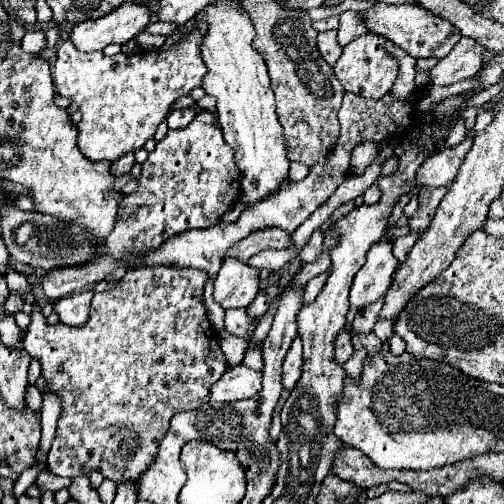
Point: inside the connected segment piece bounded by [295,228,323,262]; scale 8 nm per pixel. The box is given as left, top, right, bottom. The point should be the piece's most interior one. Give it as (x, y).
(310, 252)

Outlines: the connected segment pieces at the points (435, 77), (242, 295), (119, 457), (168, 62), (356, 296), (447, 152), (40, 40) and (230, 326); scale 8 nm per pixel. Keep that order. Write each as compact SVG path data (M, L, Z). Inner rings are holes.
M461 38L459 44L455 44L455 48L429 72L431 84L449 86L475 76L477 70L483 66L483 52L485 50L479 48L479 44L473 44L473 40Z
M227 258L213 282L213 298L219 306L227 308L249 308L251 302L255 300L259 290L259 270L249 268L245 262L235 260L235 258Z
M151 266L151 268L139 268L139 270L127 270L127 274L117 282L117 286L109 292L95 294L95 302L89 314L89 320L79 326L79 328L67 328L63 324L53 324L49 326L45 318L41 316L39 304L33 306L33 322L27 328L27 336L23 340L25 352L41 362L41 376L45 378L45 390L53 392L61 398L61 416L57 422L57 436L53 440L53 446L47 454L47 466L53 474L57 476L67 476L67 478L77 478L77 476L87 476L91 470L99 470L107 480L113 480L115 484L121 482L139 482L141 474L155 462L159 442L169 430L169 422L175 414L185 412L185 410L197 410L209 400L209 390L219 380L225 370L227 370L227 360L219 348L217 336L207 320L205 306L203 306L203 288L207 282L207 274L199 272L195 268L177 268L177 266Z
M195 28L189 36L183 36L177 44L171 48L159 48L159 50L139 50L133 54L115 54L105 56L103 52L79 52L71 42L63 42L57 50L57 62L53 66L53 80L59 96L67 96L73 102L79 104L79 110L83 114L79 122L79 148L83 156L89 160L117 160L123 154L135 152L143 148L147 140L153 138L157 126L163 118L167 118L171 104L179 96L187 96L193 88L201 86L203 74L207 72L199 46L202 35Z
M381 238L369 248L367 262L363 264L361 272L355 276L351 286L351 308L361 310L377 298L385 296L387 288L391 286L393 272L397 268L397 260L391 254L391 248L393 244L389 238Z
M467 138L455 148L443 148L433 156L429 156L423 168L419 170L419 176L417 176L419 186L451 186L471 144L473 140Z
M41 30L39 32L27 32L23 36L23 50L25 52L39 56L39 52L45 48L47 48L47 42L45 42L45 34Z
M227 310L225 312L225 330L229 334L243 336L243 338L247 338L247 342L251 342L255 326L253 326L253 320L247 318L247 310Z

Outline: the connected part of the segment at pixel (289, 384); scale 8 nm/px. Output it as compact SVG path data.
M297 336L285 356L285 362L283 362L283 386L287 390L291 390L297 380L299 380L299 374L301 374L301 368L303 368L303 348L301 348L301 338Z

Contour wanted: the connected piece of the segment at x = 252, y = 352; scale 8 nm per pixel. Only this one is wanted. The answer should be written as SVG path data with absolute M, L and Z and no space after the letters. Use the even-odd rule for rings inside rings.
M249 346L243 364L249 366L249 368L253 368L253 370L257 370L257 372L261 372L261 370L263 370L263 364L261 364L261 352L259 352L257 348L251 348L251 346Z

